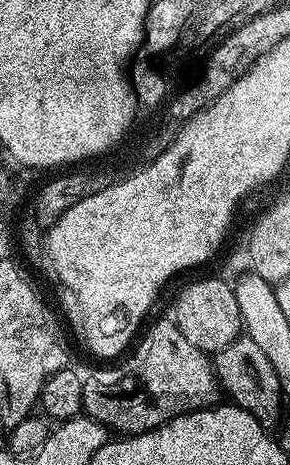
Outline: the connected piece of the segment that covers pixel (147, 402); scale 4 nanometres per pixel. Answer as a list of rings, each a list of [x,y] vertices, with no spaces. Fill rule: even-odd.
[[[174,321],[155,322],[149,326],[146,327],[147,335],[145,330],[138,339],[139,347],[137,342],[134,349],[122,361],[108,365],[111,366],[108,370],[95,370],[91,375],[88,373],[83,380],[83,414],[97,420],[102,426],[107,427],[108,431],[119,436],[144,434],[182,414],[194,410],[208,410],[221,398],[219,377],[215,374],[212,359],[202,350],[193,348],[193,345],[182,336]]]

